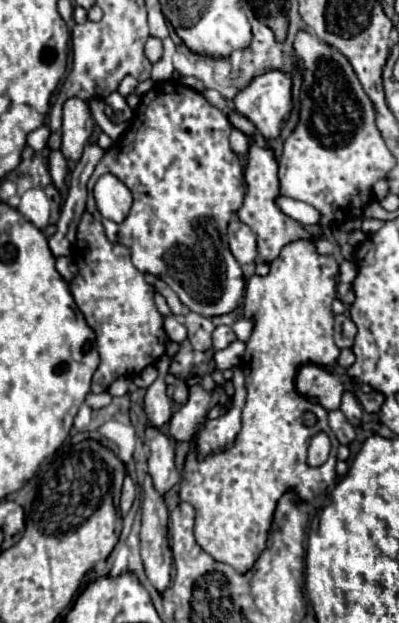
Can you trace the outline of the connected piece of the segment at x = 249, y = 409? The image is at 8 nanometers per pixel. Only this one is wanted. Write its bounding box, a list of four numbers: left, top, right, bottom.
[180,238,340,572]

